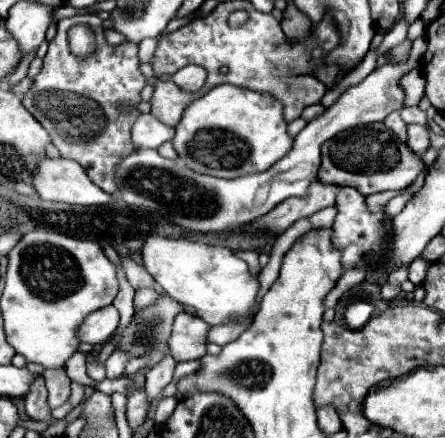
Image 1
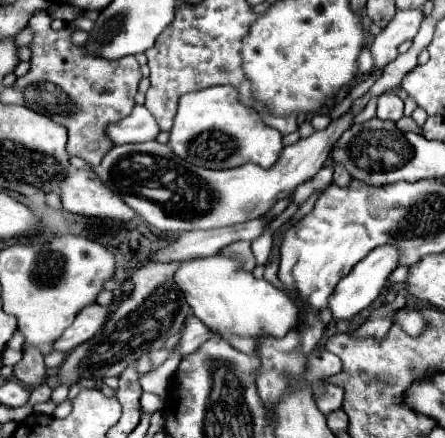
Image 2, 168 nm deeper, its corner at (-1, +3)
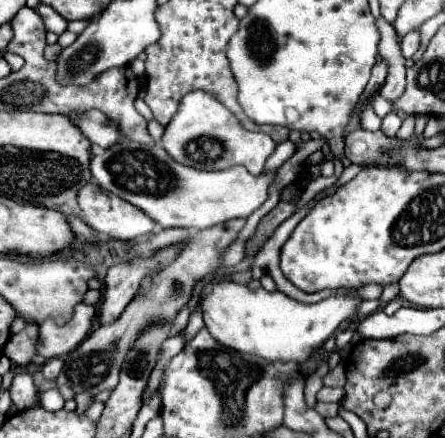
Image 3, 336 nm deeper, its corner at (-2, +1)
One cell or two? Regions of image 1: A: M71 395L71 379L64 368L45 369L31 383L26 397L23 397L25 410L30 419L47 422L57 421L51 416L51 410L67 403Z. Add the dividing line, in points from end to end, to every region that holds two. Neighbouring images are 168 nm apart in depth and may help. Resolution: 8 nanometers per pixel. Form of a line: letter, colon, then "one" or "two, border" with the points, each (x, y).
A: two, border (41, 374), (47, 391), (46, 402), (50, 410)

